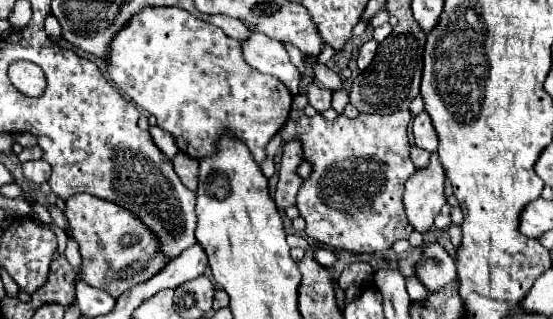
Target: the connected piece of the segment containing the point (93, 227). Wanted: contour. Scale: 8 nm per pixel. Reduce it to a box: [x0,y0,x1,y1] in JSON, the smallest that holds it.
[63,193,165,297]

